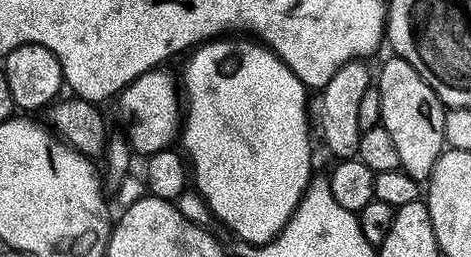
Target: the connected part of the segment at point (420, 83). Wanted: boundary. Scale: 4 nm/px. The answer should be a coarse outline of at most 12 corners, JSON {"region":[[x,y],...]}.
{"region":[[390,56],[376,74],[400,168],[429,179],[447,149],[447,107]]}

